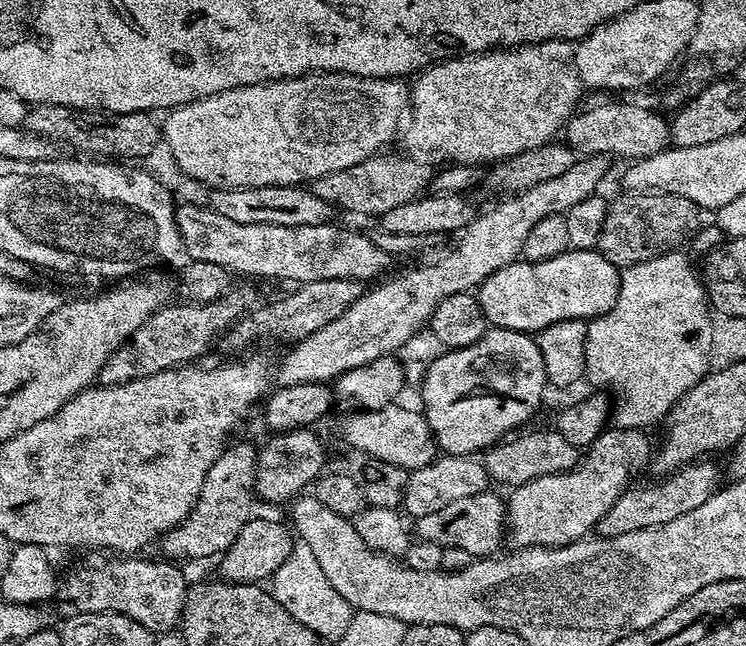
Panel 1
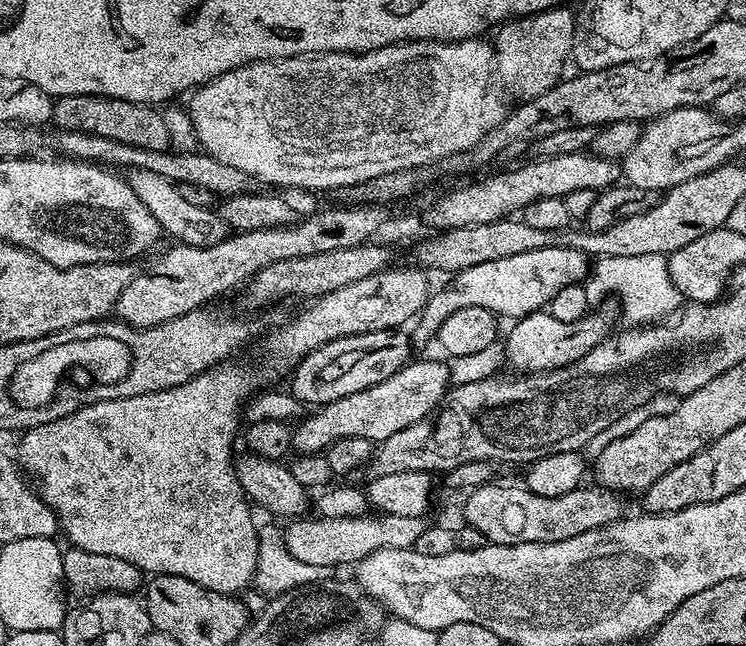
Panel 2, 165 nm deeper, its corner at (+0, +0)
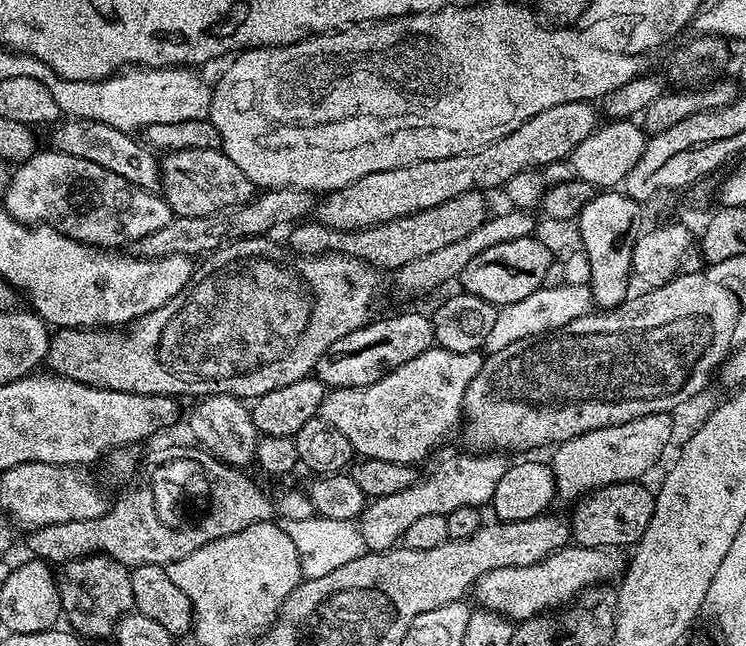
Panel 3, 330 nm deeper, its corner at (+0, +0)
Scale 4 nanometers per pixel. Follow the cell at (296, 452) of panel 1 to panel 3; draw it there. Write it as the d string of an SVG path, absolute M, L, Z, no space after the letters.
M439 346L430 347L418 354L418 358L410 358L410 362L398 366L398 370L378 378L378 382L370 386L331 389L322 402L319 419L334 426L334 430L342 430L342 434L350 438L357 457L419 465L419 460L426 459L443 442L447 432L461 427L468 387L480 373L484 361L480 352L451 352Z

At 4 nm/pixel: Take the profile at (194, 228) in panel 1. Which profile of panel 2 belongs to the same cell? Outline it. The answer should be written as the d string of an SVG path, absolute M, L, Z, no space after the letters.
M133 168L127 173L126 179L130 190L134 190L134 194L138 194L142 206L146 206L146 210L150 210L150 214L154 214L154 218L160 223L160 231L165 237L173 236L173 241L199 248L214 246L218 242L228 239L230 227L217 211L211 207L194 206L194 202L186 202L179 187L172 181L162 178L162 174Z

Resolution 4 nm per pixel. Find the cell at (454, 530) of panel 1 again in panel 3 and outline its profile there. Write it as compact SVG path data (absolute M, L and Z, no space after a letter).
M628 480L625 484L611 484L605 488L597 488L595 492L575 501L572 516L570 515L570 536L581 548L614 548L640 543L642 534L646 534L646 526L650 526L650 518L654 514L655 491L647 488L644 482Z

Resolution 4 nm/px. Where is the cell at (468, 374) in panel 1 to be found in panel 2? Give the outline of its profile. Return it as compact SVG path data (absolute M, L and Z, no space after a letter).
M615 299L604 300L600 305L588 310L577 321L560 322L551 316L548 310L531 312L529 316L519 317L516 324L508 332L508 340L503 341L504 360L520 374L533 372L553 372L562 366L570 366L570 362L578 362L594 346L598 346L613 335L616 322L621 319L620 305Z

